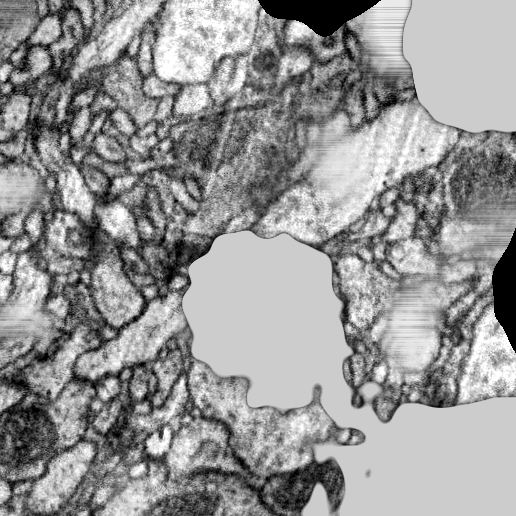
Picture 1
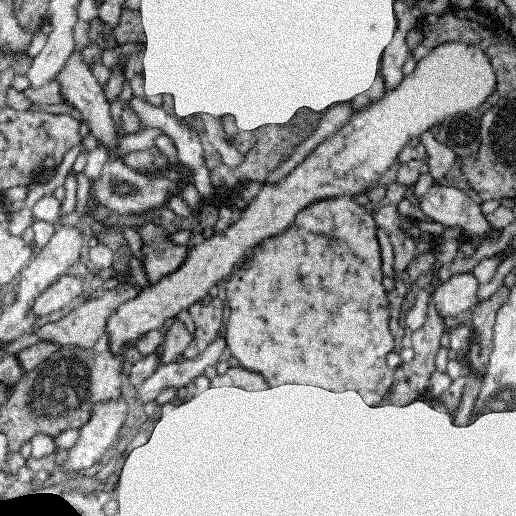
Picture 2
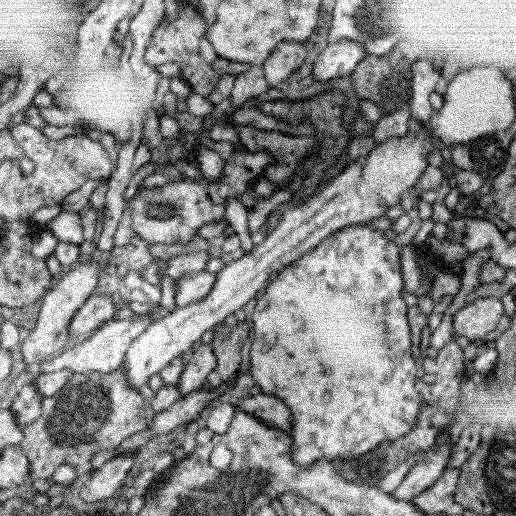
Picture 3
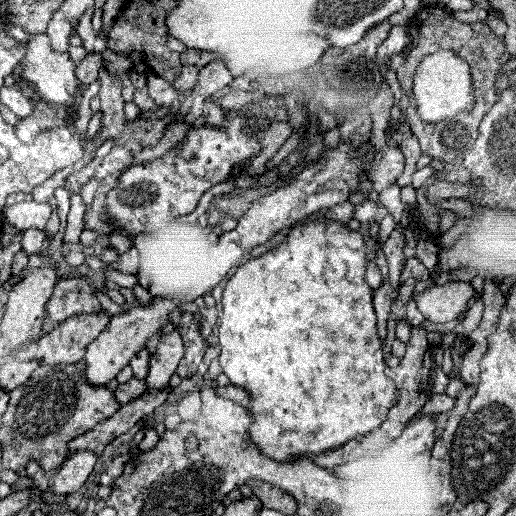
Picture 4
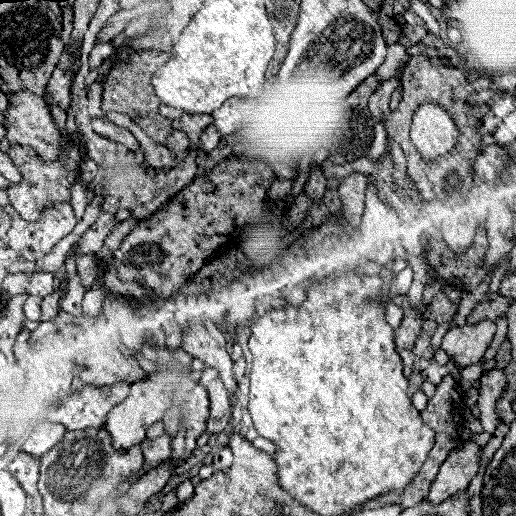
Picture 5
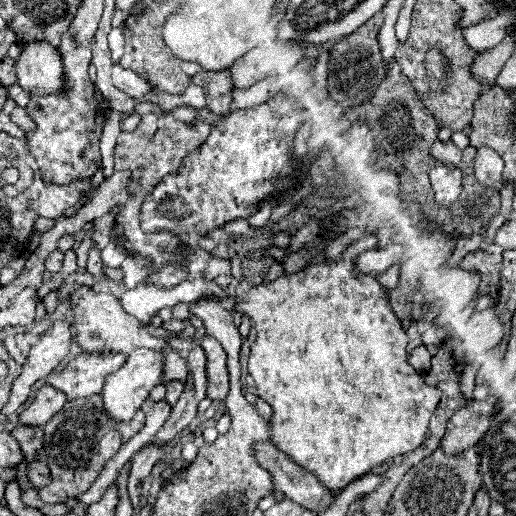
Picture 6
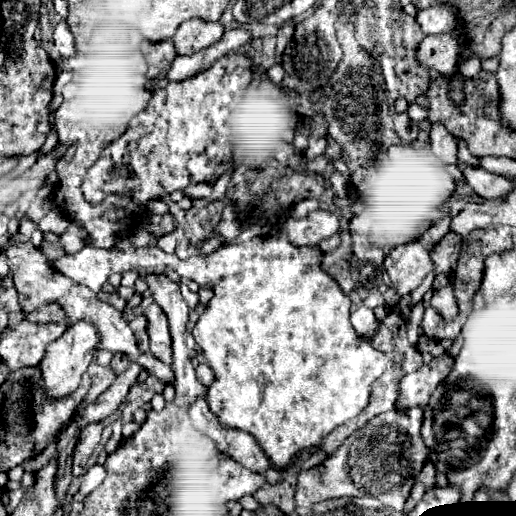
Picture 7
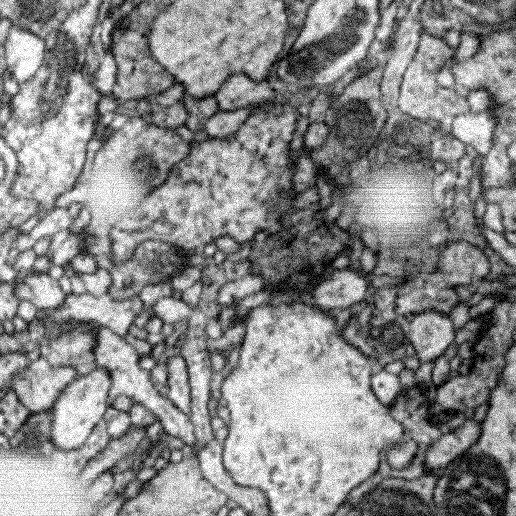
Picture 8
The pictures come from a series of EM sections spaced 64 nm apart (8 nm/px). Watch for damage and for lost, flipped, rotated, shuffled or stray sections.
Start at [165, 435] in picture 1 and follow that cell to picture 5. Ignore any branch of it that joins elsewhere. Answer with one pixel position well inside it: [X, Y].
[222, 461]

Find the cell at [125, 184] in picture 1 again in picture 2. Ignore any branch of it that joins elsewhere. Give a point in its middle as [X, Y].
[142, 142]

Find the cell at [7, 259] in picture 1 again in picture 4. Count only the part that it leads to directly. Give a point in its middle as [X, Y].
[24, 215]

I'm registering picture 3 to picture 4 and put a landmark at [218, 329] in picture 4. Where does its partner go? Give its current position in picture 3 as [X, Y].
[248, 342]

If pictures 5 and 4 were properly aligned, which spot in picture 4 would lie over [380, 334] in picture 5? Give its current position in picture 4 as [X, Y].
[353, 291]

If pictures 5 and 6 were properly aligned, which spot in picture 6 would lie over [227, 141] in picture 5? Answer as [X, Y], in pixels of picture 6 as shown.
[249, 94]

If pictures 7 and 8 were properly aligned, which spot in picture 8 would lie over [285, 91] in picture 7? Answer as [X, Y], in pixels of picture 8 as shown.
[327, 150]

